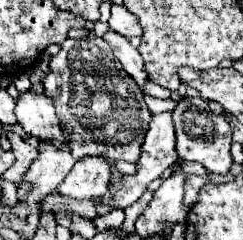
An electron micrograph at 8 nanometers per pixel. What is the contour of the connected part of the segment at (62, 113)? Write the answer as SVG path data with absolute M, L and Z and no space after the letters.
M93 34L85 38L67 38L61 44L59 54L55 54L49 62L49 74L45 76L45 94L53 98L53 104L57 108L57 116L61 120L61 126L69 132L69 148L75 160L81 160L85 156L101 156L109 162L125 160L125 162L137 163L141 156L141 142L145 138L145 130L151 120L151 112L143 100L143 92L133 82L129 74L121 68L117 58L113 58L113 50L103 38L97 38Z

